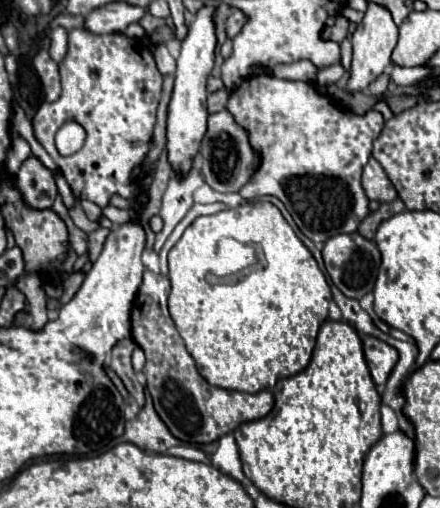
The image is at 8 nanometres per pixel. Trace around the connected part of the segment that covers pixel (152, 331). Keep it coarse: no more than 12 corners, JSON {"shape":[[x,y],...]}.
{"shape":[[145,271],[131,309],[153,405],[183,443],[265,417],[273,393],[211,387]]}

